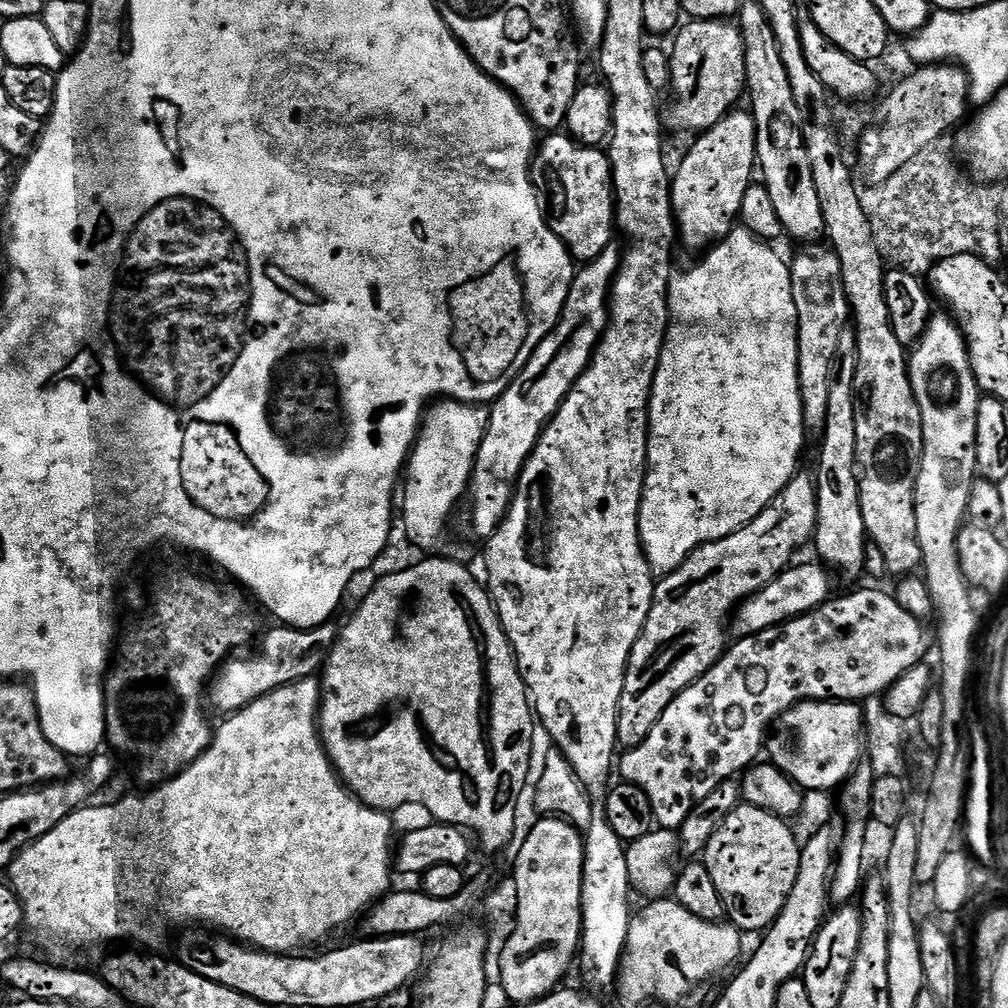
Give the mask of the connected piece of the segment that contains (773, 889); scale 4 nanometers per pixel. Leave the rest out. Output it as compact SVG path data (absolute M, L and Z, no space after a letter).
M741 803L716 828L715 834L705 846L702 863L710 870L710 878L718 894L722 894L722 902L726 909L727 919L741 933L763 933L771 928L773 922L780 917L790 890L794 890L794 882L798 878L801 845L796 844L796 836L787 828L785 821L772 812L755 808L752 804Z

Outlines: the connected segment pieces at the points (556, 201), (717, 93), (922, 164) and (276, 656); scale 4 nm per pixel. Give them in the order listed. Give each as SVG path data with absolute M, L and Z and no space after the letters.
M548 134L539 141L532 157L532 184L542 197L544 211L550 230L568 247L568 252L577 261L587 262L598 258L608 244L613 243L616 222L616 194L612 190L612 163L608 161L603 147L579 144L567 134Z
M723 19L686 24L675 33L676 45L670 48L671 83L676 84L677 126L684 132L699 134L713 128L739 105L740 95L746 92L746 58L735 23Z
M941 143L922 150L897 174L880 185L860 192L862 212L870 228L880 237L881 247L892 252L892 261L904 272L921 277L942 257L974 253L991 264L1002 256L1000 210L1004 196L1000 186L968 179L954 164Z
M329 622L319 624L317 628L275 626L264 637L259 637L261 640L260 645L259 640L255 645L256 652L245 651L227 657L216 669L206 689L206 700L211 711L223 714L241 712L250 702L270 694L276 688L315 677L323 669L328 653L336 645L338 628L334 625Z

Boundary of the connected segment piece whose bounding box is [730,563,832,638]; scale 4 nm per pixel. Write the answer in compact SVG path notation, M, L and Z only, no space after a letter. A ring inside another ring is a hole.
M819 563L798 564L785 568L762 591L749 596L738 605L730 620L730 632L733 637L756 636L762 630L784 624L796 616L804 616L814 611L829 599L828 591L832 588L831 582L828 581L829 569Z

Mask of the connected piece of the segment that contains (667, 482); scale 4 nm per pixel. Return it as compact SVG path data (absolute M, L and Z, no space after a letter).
M743 226L733 227L730 235L725 236L715 246L707 249L703 253L704 256L697 262L693 268L688 268L684 273L673 275L672 280L668 284L668 333L664 339L662 346L662 354L658 362L658 370L654 374L654 382L652 383L652 397L648 403L648 473L644 476L644 497L640 503L640 513L638 514L638 530L640 531L640 541L644 547L644 553L648 559L648 565L652 567L653 573L667 574L676 569L689 554L694 551L700 544L708 544L712 540L718 538L726 538L730 534L734 534L742 526L746 526L754 518L758 518L758 514L762 514L762 510L766 510L766 506L772 502L774 497L792 481L792 477L798 471L796 463L800 460L800 451L804 448L804 436L806 437L806 429L804 426L804 403L802 402L802 394L798 386L798 310L794 310L794 294L792 293L792 269L787 259L783 260L778 253L775 252L771 243L758 239L753 232L749 232Z

